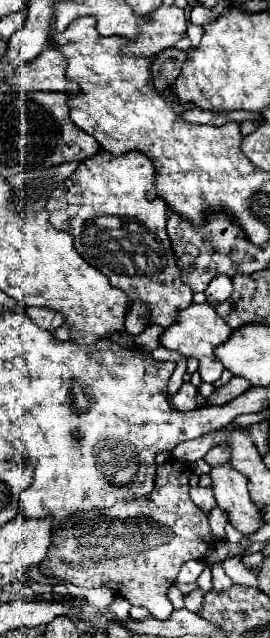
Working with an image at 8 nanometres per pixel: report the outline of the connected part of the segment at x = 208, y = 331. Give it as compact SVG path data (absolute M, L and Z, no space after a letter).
M191 304L185 310L179 310L175 316L175 322L171 326L167 326L159 338L161 346L169 348L169 350L177 350L189 358L197 358L199 360L199 374L203 378L203 382L217 382L221 378L223 366L213 358L213 350L223 344L227 338L231 336L231 328L227 328L227 324L217 316L215 308L211 304Z

